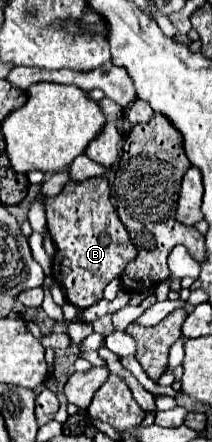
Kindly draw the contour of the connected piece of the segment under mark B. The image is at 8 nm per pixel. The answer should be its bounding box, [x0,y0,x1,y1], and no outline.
[40,178,138,308]

